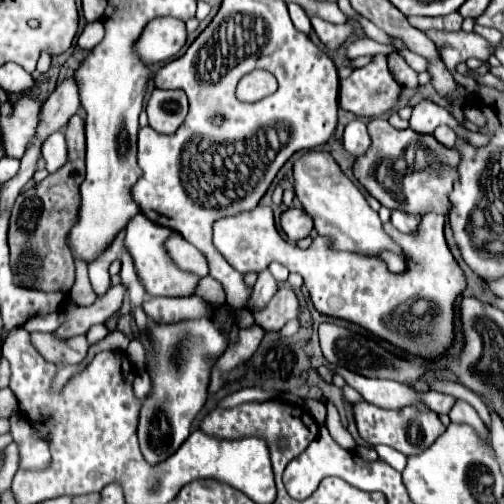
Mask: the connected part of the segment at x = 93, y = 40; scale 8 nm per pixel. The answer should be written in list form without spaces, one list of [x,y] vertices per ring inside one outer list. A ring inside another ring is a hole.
[[[97,20],[97,22],[91,22],[85,26],[85,30],[81,32],[81,36],[77,38],[77,46],[83,48],[83,50],[93,50],[101,40],[103,40],[103,22]]]

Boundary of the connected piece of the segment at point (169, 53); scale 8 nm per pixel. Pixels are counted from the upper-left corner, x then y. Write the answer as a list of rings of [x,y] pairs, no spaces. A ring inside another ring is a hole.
[[[171,16],[155,18],[141,32],[139,40],[133,46],[133,52],[145,64],[167,62],[183,48],[185,38],[187,38],[185,22]]]

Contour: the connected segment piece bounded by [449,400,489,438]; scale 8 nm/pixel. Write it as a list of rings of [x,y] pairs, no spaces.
[[[457,400],[457,402],[453,404],[453,408],[451,408],[451,412],[449,412],[449,418],[451,418],[451,422],[471,424],[483,438],[489,436],[489,432],[487,432],[487,428],[485,428],[485,424],[481,422],[479,414],[477,414],[475,408],[473,408],[471,404],[467,404],[465,400]]]

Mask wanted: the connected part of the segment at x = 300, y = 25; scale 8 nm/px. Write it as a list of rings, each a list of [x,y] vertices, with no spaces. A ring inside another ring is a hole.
[[[289,4],[289,14],[291,14],[291,20],[295,24],[297,30],[301,30],[303,34],[311,34],[311,26],[307,24],[309,22],[309,16],[305,14],[305,10],[297,4]]]

